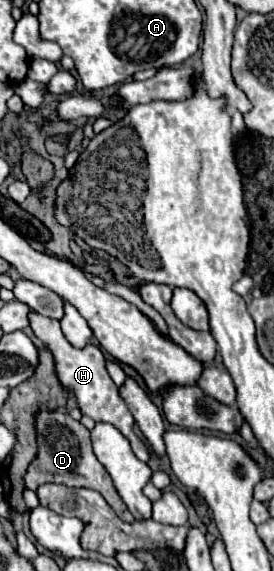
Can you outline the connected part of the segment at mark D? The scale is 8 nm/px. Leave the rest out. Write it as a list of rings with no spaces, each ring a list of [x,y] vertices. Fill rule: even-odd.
[[[64,408],[38,410],[34,414],[34,426],[36,426],[38,456],[30,462],[30,466],[24,474],[24,482],[30,490],[36,490],[40,484],[46,484],[46,482],[66,484],[66,486],[74,486],[74,488],[92,488],[104,496],[104,500],[112,506],[112,510],[116,510],[116,514],[124,522],[134,520],[134,516],[128,512],[124,500],[118,496],[110,474],[94,456],[92,444],[90,444],[90,432],[78,420],[74,420]]]

